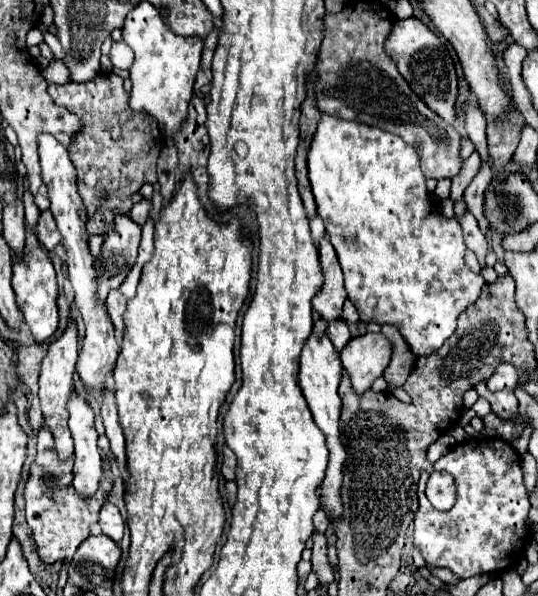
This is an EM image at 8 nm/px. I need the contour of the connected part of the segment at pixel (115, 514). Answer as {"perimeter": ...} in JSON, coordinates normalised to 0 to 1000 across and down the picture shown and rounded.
{"perimeter":[[[199,841],[199,844],[188,851],[188,857],[184,857],[184,881],[188,881],[191,894],[203,898],[214,911],[225,908],[232,881],[229,881],[229,871],[225,871],[221,854],[217,854],[210,844]]]}

